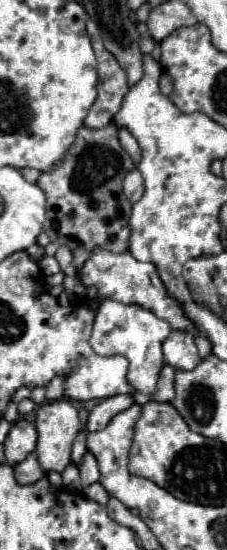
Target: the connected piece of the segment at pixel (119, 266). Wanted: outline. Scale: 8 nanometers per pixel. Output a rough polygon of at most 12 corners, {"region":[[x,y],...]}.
{"region":[[67,246],[61,270],[101,298],[139,304],[171,328],[193,332],[201,358],[211,342],[183,316],[153,264],[93,250],[79,270]]}

